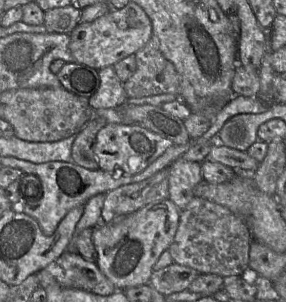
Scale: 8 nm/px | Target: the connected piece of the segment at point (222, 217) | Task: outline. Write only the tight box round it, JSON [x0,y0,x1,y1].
[168,196,251,278]

